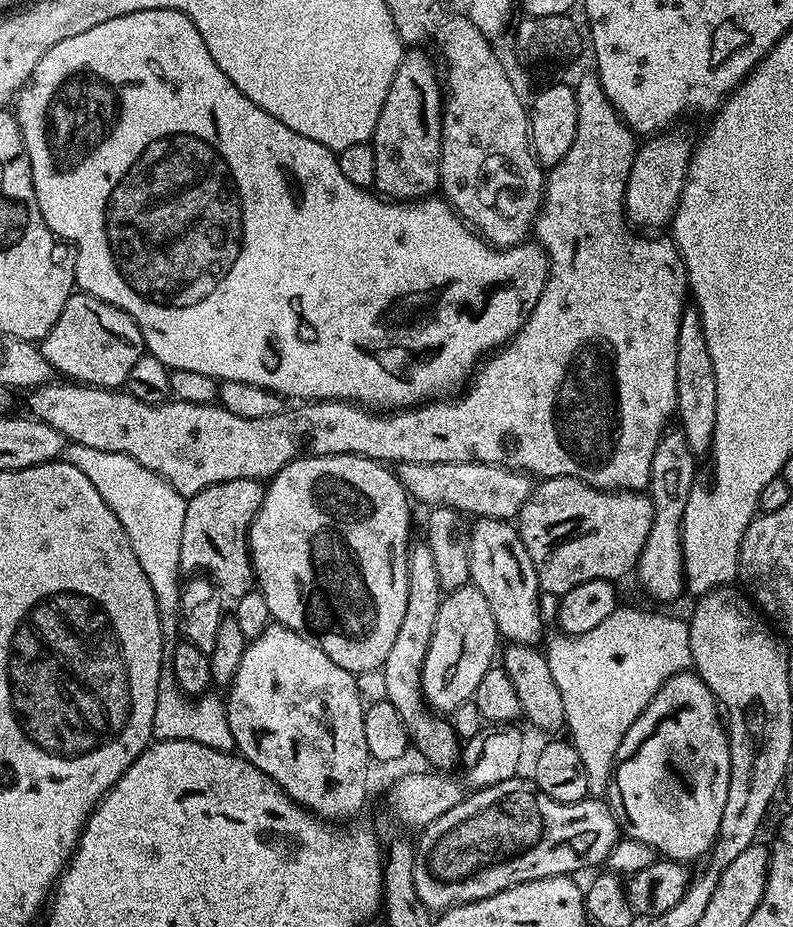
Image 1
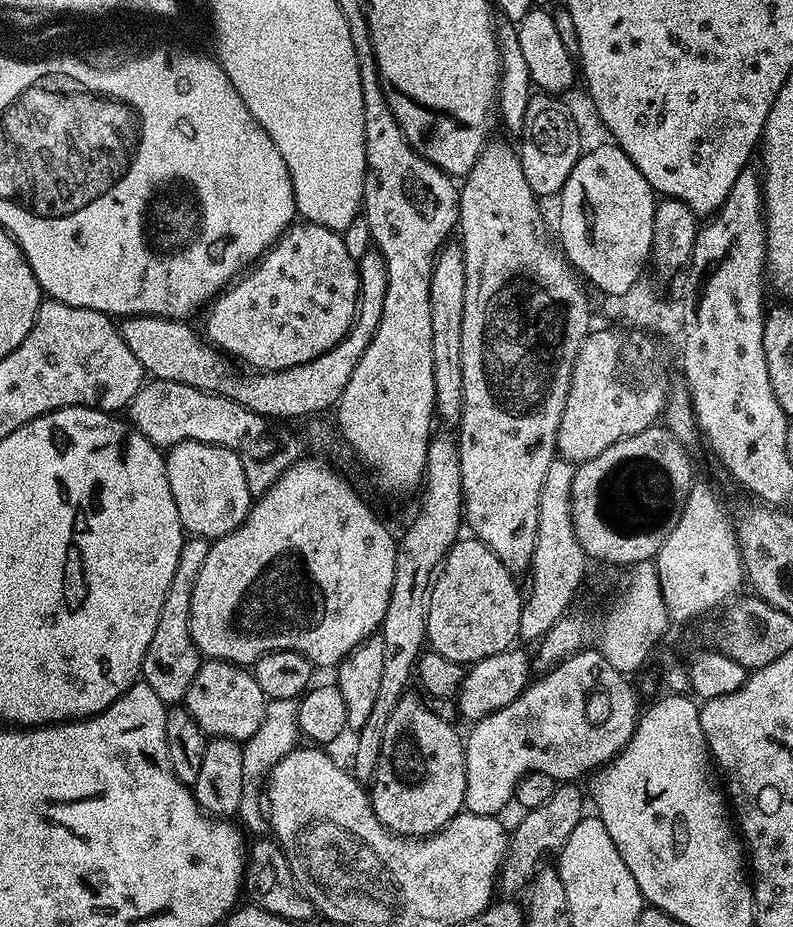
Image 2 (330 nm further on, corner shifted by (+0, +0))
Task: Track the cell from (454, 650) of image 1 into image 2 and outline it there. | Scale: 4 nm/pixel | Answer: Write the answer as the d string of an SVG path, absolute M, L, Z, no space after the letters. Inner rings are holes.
M405 694L394 706L387 719L386 732L382 737L381 753L378 755L376 772L370 783L372 809L384 827L397 836L419 838L431 836L450 818L454 818L464 808L466 794L466 766L464 765L464 745L457 729L446 723L435 707L423 704L416 696Z

